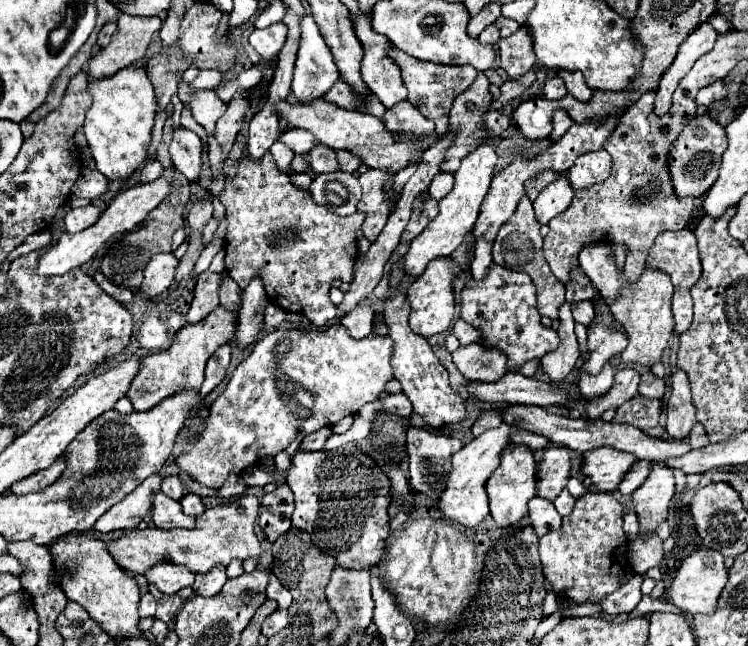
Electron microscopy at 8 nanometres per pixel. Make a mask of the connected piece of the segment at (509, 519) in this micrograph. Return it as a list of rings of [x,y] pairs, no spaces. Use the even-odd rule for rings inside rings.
[[[510,444],[502,454],[500,466],[488,478],[486,492],[490,498],[490,516],[498,526],[506,528],[522,522],[528,516],[528,502],[536,496],[536,462],[532,452],[526,446]]]

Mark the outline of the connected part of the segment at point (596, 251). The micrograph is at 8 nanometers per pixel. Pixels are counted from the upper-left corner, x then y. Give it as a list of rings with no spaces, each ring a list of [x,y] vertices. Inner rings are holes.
[[[586,246],[580,252],[580,266],[586,272],[586,276],[592,280],[596,288],[600,288],[600,296],[610,306],[610,312],[614,318],[624,326],[628,336],[628,346],[622,352],[624,364],[642,364],[652,366],[656,360],[660,360],[662,350],[666,348],[666,342],[672,336],[672,282],[668,274],[644,268],[640,278],[636,282],[628,282],[622,270],[616,266],[616,254],[614,250],[604,246]]]

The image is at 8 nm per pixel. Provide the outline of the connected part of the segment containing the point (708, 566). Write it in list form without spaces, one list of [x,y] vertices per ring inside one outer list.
[[[696,550],[688,558],[684,558],[680,568],[676,570],[676,576],[670,584],[668,600],[676,608],[680,608],[682,612],[710,614],[710,612],[716,610],[716,602],[718,602],[718,596],[720,596],[726,580],[728,580],[728,570],[724,566],[722,554],[716,552],[716,550]]]

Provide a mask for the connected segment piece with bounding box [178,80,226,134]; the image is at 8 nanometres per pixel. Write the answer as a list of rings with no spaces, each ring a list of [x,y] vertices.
[[[182,80],[178,84],[178,96],[182,104],[190,106],[194,120],[202,124],[206,132],[214,134],[214,124],[226,112],[226,104],[212,90],[194,90]]]

